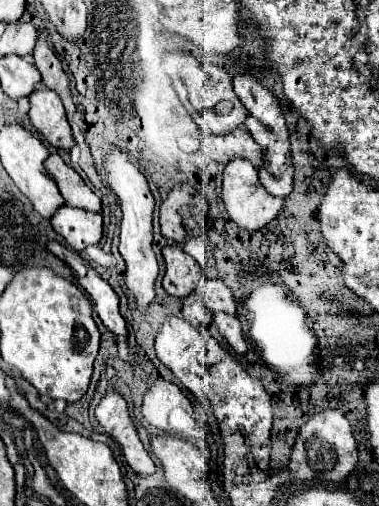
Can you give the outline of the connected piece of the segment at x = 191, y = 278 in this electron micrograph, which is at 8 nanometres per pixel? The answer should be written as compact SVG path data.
M165 246L163 258L167 268L163 276L163 288L171 296L185 298L203 280L203 270L199 262L183 252L181 246Z

